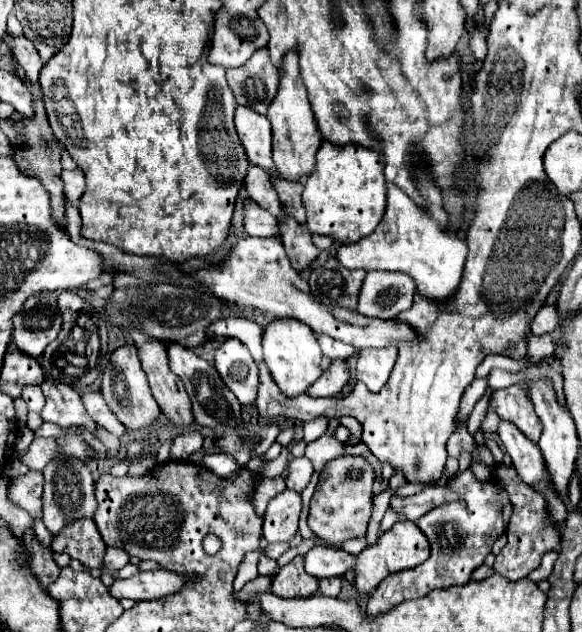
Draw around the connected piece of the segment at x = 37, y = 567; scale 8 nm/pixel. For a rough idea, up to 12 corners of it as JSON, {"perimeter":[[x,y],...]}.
{"perimeter":[[34,529],[24,533],[24,545],[32,553],[30,565],[46,587],[56,581],[60,567],[52,549],[44,547]]}

